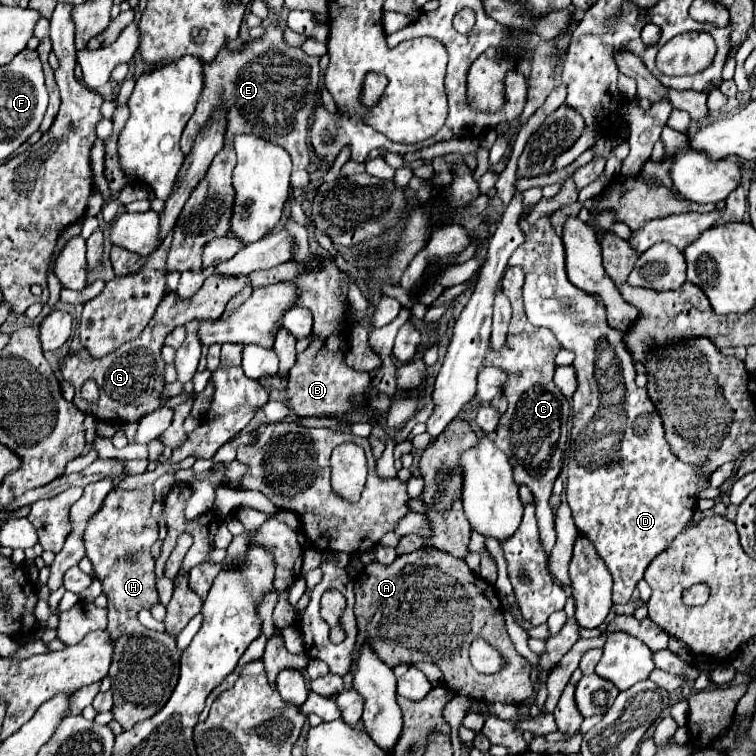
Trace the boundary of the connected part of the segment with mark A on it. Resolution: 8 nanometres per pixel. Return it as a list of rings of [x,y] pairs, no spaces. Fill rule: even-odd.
[[[422,548],[406,556],[398,556],[390,566],[372,562],[356,578],[356,606],[360,632],[366,634],[376,654],[390,666],[418,662],[436,664],[442,670],[444,684],[454,694],[484,700],[488,704],[522,704],[534,696],[530,680],[532,666],[522,658],[506,632],[504,612],[496,588],[476,576],[464,560]],[[474,638],[484,638],[504,658],[504,668],[492,676],[476,672],[470,664],[468,648]]]

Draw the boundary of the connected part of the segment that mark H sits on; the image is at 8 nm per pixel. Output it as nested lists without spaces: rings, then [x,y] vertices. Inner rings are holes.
[[[152,486],[138,490],[116,488],[106,496],[104,506],[84,532],[86,556],[92,562],[94,576],[102,582],[102,590],[108,596],[108,632],[116,640],[116,654],[108,672],[114,694],[112,714],[124,730],[154,716],[170,698],[180,674],[176,640],[170,634],[144,628],[136,618],[142,608],[152,608],[159,602],[154,558],[150,554],[152,544],[158,540],[158,524],[150,516],[152,502]]]

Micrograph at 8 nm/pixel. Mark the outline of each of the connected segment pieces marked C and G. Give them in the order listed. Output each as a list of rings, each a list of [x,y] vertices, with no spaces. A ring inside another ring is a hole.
[[[506,268],[504,278],[508,278],[508,298],[512,302],[512,322],[508,330],[508,342],[502,352],[488,352],[486,366],[498,366],[508,372],[508,382],[504,386],[504,394],[508,398],[508,410],[502,414],[498,430],[496,430],[496,446],[508,454],[514,466],[514,480],[516,484],[526,484],[536,502],[538,514],[538,528],[540,540],[550,554],[556,532],[554,532],[554,514],[548,502],[554,480],[560,474],[564,462],[564,450],[568,440],[568,416],[570,416],[570,402],[566,396],[554,386],[554,356],[562,348],[556,336],[548,328],[532,326],[526,320],[524,306],[522,306],[522,282],[524,274],[520,268]]]
[[[314,256],[314,260],[310,260],[310,264],[298,264],[298,260],[290,260],[290,262],[278,264],[278,268],[252,272],[250,276],[230,276],[230,280],[226,280],[226,276],[218,276],[218,272],[212,272],[204,280],[204,286],[196,292],[196,296],[192,296],[188,300],[180,300],[176,292],[168,292],[162,298],[162,302],[158,304],[154,318],[150,320],[146,330],[136,340],[120,346],[116,352],[110,352],[108,356],[104,356],[100,360],[92,360],[86,350],[78,350],[76,354],[68,354],[62,360],[60,370],[62,370],[64,380],[76,388],[76,394],[72,400],[74,406],[82,414],[90,412],[98,420],[104,420],[104,422],[114,422],[114,424],[140,422],[142,416],[146,416],[166,404],[166,398],[162,396],[162,390],[166,384],[166,380],[164,380],[166,364],[162,360],[162,346],[164,346],[164,338],[170,330],[186,324],[186,320],[194,320],[194,318],[216,320],[224,312],[228,300],[232,296],[236,296],[246,284],[256,288],[256,286],[270,286],[270,284],[284,282],[284,280],[294,280],[294,276],[298,276],[298,272],[310,272],[310,268],[318,268],[318,264],[326,264],[326,262],[336,262],[336,258],[334,256]],[[88,378],[94,378],[100,388],[100,400],[96,404],[84,402],[80,398],[80,386]]]

